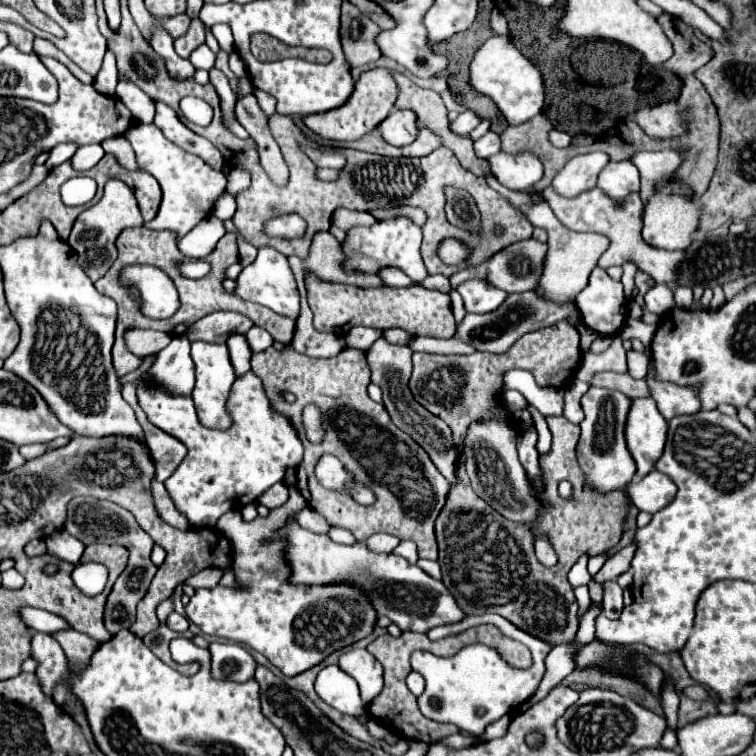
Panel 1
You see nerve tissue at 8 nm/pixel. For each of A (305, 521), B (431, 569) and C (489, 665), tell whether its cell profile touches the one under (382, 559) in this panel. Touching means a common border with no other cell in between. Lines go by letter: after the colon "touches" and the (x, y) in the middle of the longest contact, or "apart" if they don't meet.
A: touches (310, 530)
B: touches (426, 573)
C: touches (447, 624)

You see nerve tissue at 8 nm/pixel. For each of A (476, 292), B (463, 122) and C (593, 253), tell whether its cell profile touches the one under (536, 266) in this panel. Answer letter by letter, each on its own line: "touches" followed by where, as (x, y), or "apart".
A: touches (486, 280)
B: apart
C: touches (543, 264)

